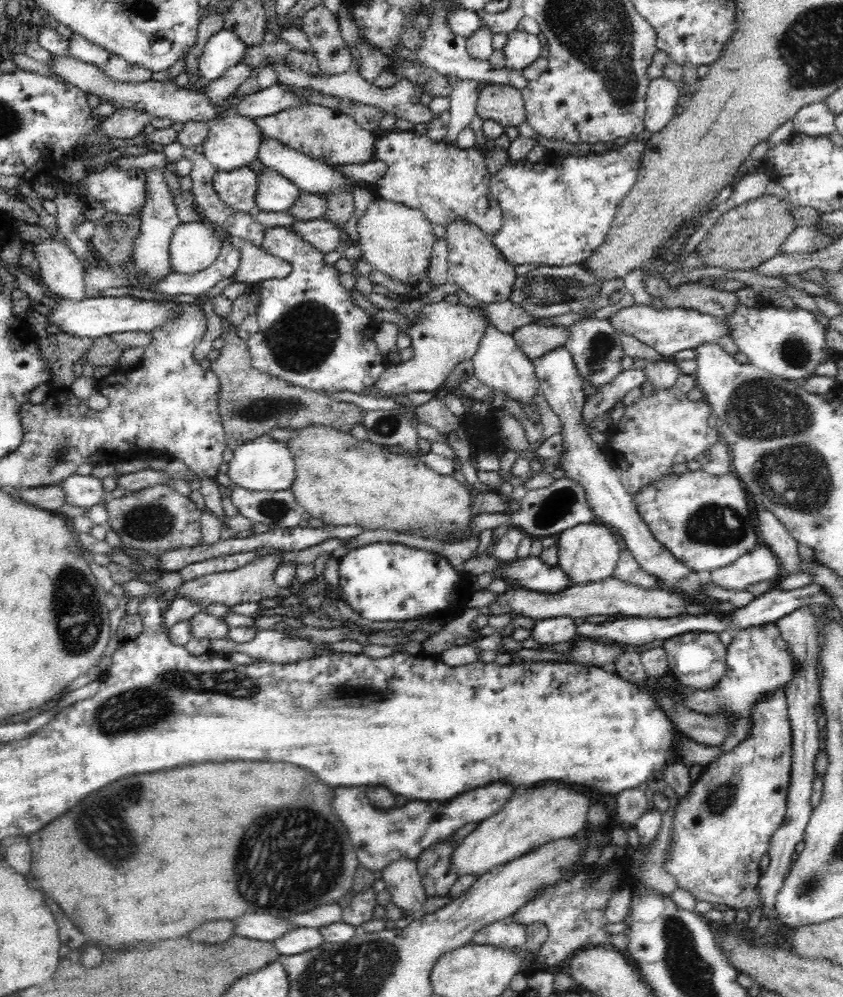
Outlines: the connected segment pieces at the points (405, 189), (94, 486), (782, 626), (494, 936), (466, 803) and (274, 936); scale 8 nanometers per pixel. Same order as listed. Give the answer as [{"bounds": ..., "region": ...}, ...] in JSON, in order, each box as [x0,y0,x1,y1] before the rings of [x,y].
[{"bounds":[372,129,503,238],"region":[[[392,129],[375,142],[374,158],[385,164],[383,178],[372,184],[379,199],[402,203],[404,206],[421,210],[433,225],[440,224],[444,228],[450,223],[452,217],[464,215],[480,226],[491,238],[500,230],[503,214],[499,202],[490,195],[489,183],[492,174],[487,169],[484,155],[480,154],[478,149],[474,147],[459,149],[446,145],[444,141],[431,141],[426,135],[418,136],[413,130]]]},{"bounds":[57,473,109,508],"region":[[[74,473],[68,478],[60,479],[57,484],[59,490],[63,492],[63,500],[72,506],[90,508],[109,498],[102,485],[102,479],[92,475]]]},{"bounds":[759,606,820,915],"region":[[[800,606],[777,620],[776,626],[782,638],[786,640],[786,645],[790,649],[791,658],[797,662],[797,674],[792,676],[792,680],[786,684],[784,691],[786,693],[787,709],[789,710],[789,719],[793,729],[793,768],[789,784],[789,809],[785,814],[785,821],[771,838],[770,848],[768,848],[765,857],[763,871],[759,880],[760,906],[763,908],[763,915],[774,914],[775,902],[780,887],[783,885],[785,876],[790,870],[792,854],[794,847],[800,840],[803,840],[803,834],[806,830],[812,812],[810,796],[812,796],[812,782],[814,782],[814,761],[820,750],[820,734],[818,731],[818,721],[815,718],[813,708],[815,703],[819,702],[820,682],[818,682],[818,660],[816,653],[815,640],[815,618],[809,612],[806,606]]]},{"bounds":[474,915,526,949],"region":[[[512,915],[504,919],[496,919],[487,923],[474,932],[474,943],[492,943],[508,949],[521,949],[526,942],[526,926],[521,921],[516,921]]]},{"bounds":[332,781,516,872],"region":[[[512,781],[508,782],[494,782],[488,784],[488,786],[482,786],[478,790],[470,790],[470,792],[464,792],[460,796],[455,796],[450,801],[446,802],[418,802],[409,800],[409,802],[402,807],[392,807],[386,809],[376,809],[371,803],[366,794],[366,787],[356,786],[334,788],[332,796],[332,806],[336,810],[336,814],[340,816],[342,824],[346,827],[350,842],[354,845],[356,856],[359,860],[359,866],[364,866],[372,872],[382,871],[392,859],[398,858],[412,858],[417,860],[418,854],[422,850],[426,850],[432,843],[439,842],[440,839],[447,838],[448,835],[454,833],[457,829],[466,826],[469,822],[479,824],[482,820],[490,818],[491,815],[496,814],[502,807],[509,802],[516,792],[516,787],[512,785]]]},{"bounds":[233,914,296,942],"region":[[[246,914],[234,920],[236,920],[233,924],[233,928],[236,928],[234,934],[264,942],[276,941],[284,931],[296,927],[290,919],[274,918],[268,914]]]}]

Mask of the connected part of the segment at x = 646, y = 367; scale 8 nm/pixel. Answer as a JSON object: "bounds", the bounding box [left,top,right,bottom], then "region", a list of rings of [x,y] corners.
{"bounds":[621,355,682,390],"region":[[[626,355],[622,357],[621,365],[624,370],[640,369],[644,371],[647,380],[650,380],[652,386],[657,390],[674,387],[678,376],[682,374],[677,362],[669,358],[662,358],[658,362],[648,362]]]}

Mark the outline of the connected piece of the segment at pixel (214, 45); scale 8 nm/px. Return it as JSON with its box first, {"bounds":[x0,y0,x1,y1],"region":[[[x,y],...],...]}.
{"bounds":[199,28,247,82],"region":[[[224,28],[215,32],[203,48],[199,76],[208,82],[217,80],[226,70],[242,62],[247,48],[235,32]]]}

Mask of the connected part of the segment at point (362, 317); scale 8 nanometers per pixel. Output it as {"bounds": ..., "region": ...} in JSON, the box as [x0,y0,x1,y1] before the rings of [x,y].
{"bounds":[247,226,390,394],"region":[[[288,226],[266,228],[263,232],[263,241],[260,247],[266,254],[284,259],[291,265],[291,271],[288,273],[288,276],[285,276],[283,279],[268,279],[259,282],[259,303],[255,312],[259,323],[259,332],[250,335],[247,340],[248,351],[250,351],[250,360],[251,364],[254,365],[254,368],[261,373],[275,376],[284,382],[320,392],[342,392],[342,390],[344,390],[360,394],[363,393],[364,390],[370,389],[378,378],[381,377],[381,374],[386,370],[386,367],[390,365],[390,362],[388,358],[378,350],[378,345],[374,340],[373,336],[374,332],[376,332],[376,322],[373,320],[373,317],[370,316],[370,313],[354,303],[354,300],[352,300],[351,297],[351,291],[340,283],[340,271],[336,269],[334,264],[326,262],[324,253],[317,251],[310,242],[306,242],[298,233],[294,233],[294,229],[290,229]]]}

